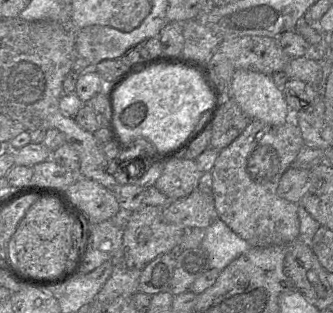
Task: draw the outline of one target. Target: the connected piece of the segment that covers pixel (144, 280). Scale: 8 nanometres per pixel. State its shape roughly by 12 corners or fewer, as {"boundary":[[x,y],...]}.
{"boundary":[[175,252],[161,254],[142,270],[137,291],[167,292]]}

